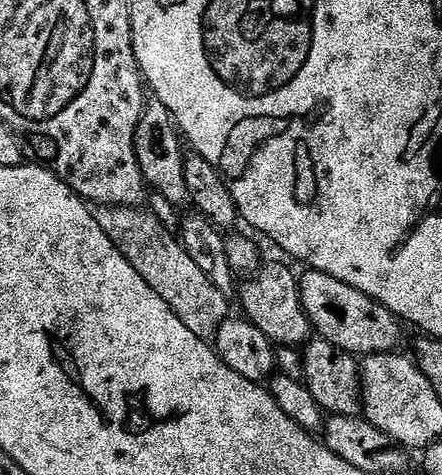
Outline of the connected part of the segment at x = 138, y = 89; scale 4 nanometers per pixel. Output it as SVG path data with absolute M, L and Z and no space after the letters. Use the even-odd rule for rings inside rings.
M98 39L98 67L94 67L90 91L80 95L72 115L61 115L59 120L46 123L46 135L42 135L42 127L38 127L34 135L25 135L21 142L27 148L34 147L35 153L42 158L39 160L61 177L81 199L104 207L138 207L141 199L148 195L146 179L136 161L134 148L134 134L144 110L144 80L142 73L134 73L134 79L124 79L124 75L120 79L120 73L128 73L130 67L138 67L134 45L120 51L120 43L110 41L112 39Z

